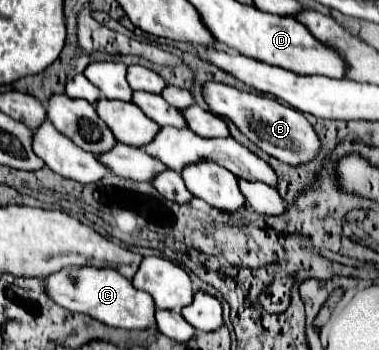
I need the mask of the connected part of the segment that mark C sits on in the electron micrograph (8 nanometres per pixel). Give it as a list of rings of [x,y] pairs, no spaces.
[[[66,266],[50,276],[46,276],[46,288],[48,294],[56,304],[70,312],[80,312],[88,314],[94,320],[112,326],[112,328],[124,328],[124,330],[148,330],[156,328],[156,304],[148,292],[142,292],[132,286],[132,282],[118,272],[110,268],[76,268],[76,266]]]

